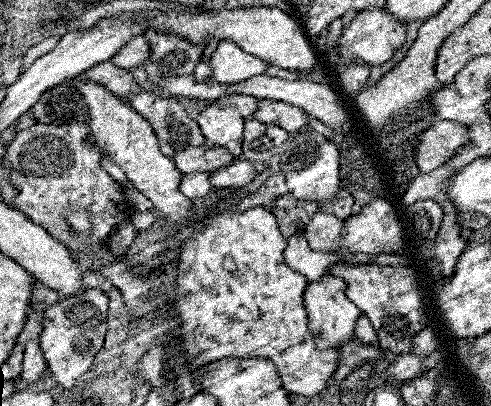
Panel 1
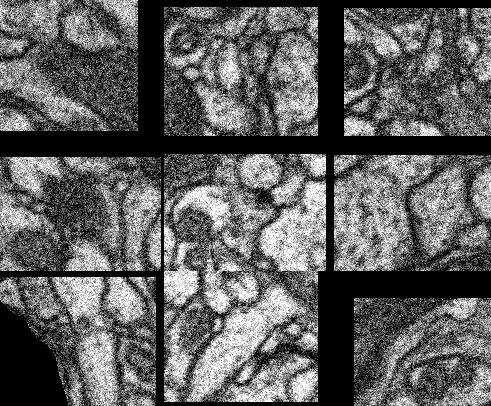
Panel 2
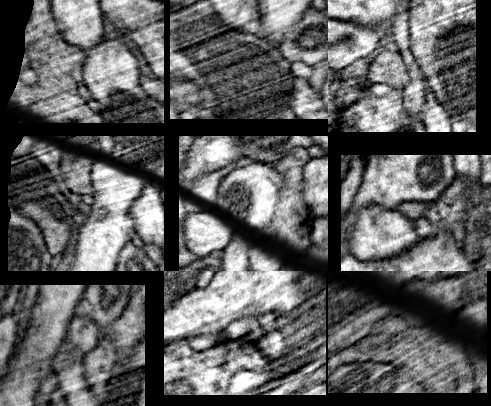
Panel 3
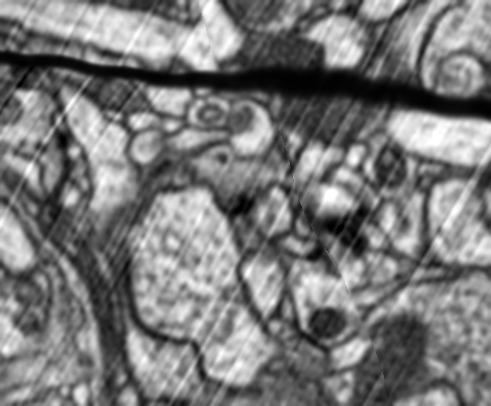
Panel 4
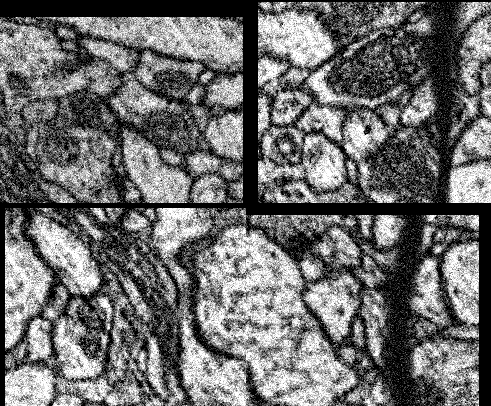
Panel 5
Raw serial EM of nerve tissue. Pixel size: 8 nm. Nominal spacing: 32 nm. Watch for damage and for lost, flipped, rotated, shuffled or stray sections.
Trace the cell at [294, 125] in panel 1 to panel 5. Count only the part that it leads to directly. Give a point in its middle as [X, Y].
[316, 118]

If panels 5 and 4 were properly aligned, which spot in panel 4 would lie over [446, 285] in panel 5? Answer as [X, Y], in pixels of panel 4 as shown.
[431, 223]

